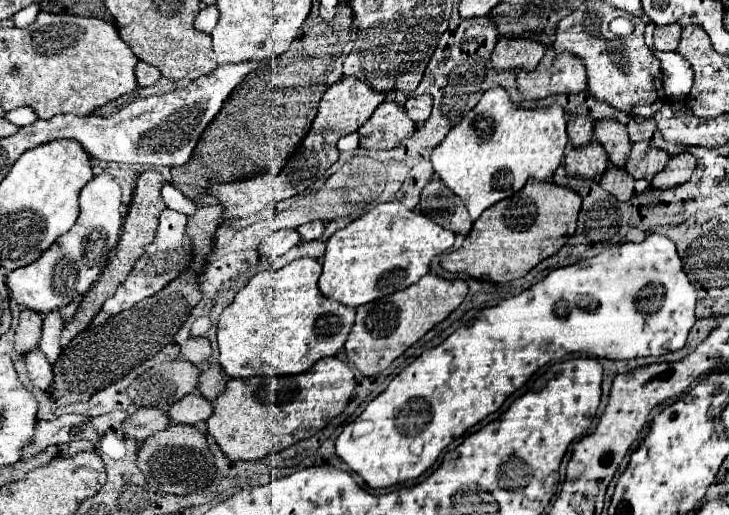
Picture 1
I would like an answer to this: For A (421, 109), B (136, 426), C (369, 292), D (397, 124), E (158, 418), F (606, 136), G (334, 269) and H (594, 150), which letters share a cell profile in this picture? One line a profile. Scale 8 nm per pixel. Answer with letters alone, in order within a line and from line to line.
A
B E
C G
D
F
H

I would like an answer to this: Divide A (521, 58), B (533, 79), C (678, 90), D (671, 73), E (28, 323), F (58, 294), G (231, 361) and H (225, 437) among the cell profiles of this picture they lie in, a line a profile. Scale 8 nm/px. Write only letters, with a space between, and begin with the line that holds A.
A
B
C D
E
F
G
H

